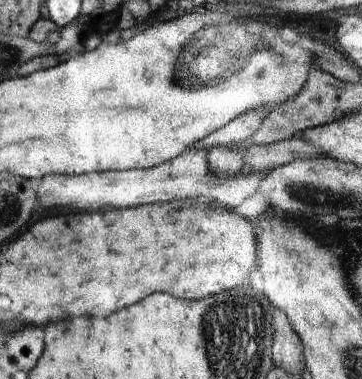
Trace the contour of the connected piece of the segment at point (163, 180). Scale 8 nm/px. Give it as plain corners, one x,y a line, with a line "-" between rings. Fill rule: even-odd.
187,149
169,162
152,168
131,168
112,173
94,173
92,175
50,175
43,178
38,189
40,205
45,209
65,207
69,211
99,211
99,209
119,209
135,207
157,201
173,201
187,197
207,197
219,201
223,206
238,207
260,190
261,183
268,177
271,169
249,172
248,175
233,175
221,179
214,175
208,165
208,152
203,149
-
101,195
101,197
99,197
-
123,197
123,203
121,203

